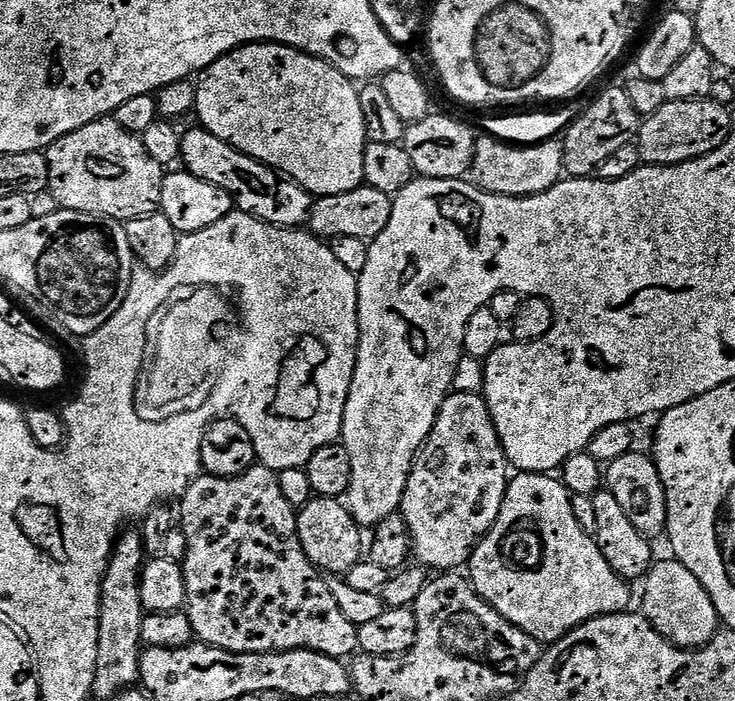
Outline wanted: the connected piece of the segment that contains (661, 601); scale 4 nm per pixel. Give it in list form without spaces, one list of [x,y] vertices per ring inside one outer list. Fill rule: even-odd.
[[[667,558],[661,562],[653,563],[651,572],[643,581],[644,608],[643,615],[647,616],[654,627],[665,636],[672,644],[689,650],[699,650],[716,637],[718,631],[718,617],[716,607],[706,594],[702,582],[686,570],[680,561],[675,558]]]

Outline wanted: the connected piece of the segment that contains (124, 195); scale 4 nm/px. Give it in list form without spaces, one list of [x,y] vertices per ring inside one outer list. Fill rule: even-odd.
[[[115,118],[82,126],[47,148],[47,191],[61,209],[88,218],[127,222],[150,216],[160,206],[165,169],[146,150],[139,135],[126,131]]]

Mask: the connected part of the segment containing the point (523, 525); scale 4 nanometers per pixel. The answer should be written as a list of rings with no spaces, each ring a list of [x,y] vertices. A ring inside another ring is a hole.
[[[520,472],[508,482],[506,498],[496,519],[496,525],[480,541],[472,552],[470,581],[477,594],[502,618],[506,618],[518,630],[530,634],[541,645],[551,646],[572,632],[578,625],[596,616],[609,616],[615,612],[627,612],[632,592],[615,570],[606,562],[595,539],[574,518],[573,493],[563,479],[552,474]]]

